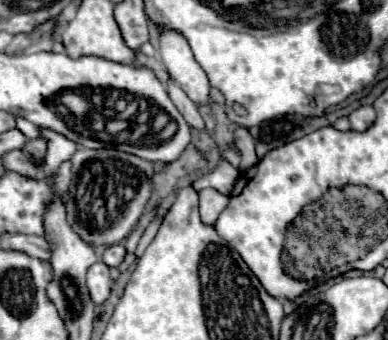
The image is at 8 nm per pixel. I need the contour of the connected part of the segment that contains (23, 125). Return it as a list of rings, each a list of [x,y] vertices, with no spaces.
[[[16,116],[16,127],[28,138],[40,136],[40,129],[23,117]]]

